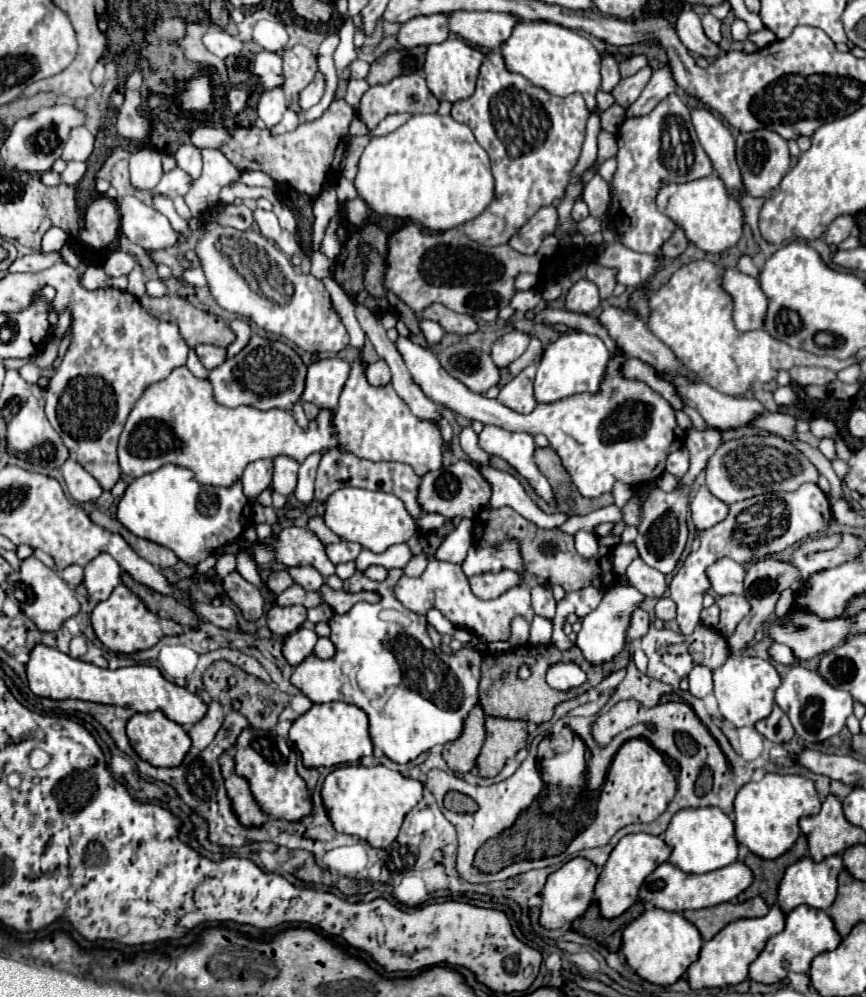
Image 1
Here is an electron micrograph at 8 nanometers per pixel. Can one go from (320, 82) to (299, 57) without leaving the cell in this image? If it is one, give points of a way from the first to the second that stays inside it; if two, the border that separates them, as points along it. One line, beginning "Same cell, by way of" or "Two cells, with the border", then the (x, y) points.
Two cells, with the border (302, 113), (299, 102), (300, 93), (302, 93), (302, 91), (313, 81), (314, 75), (316, 74), (316, 71), (318, 69)

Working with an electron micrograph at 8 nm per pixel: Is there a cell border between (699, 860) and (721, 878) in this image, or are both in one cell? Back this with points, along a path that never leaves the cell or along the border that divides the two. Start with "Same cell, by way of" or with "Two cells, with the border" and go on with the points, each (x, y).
Two cells, with the border (668, 861), (686, 873), (700, 874), (721, 869), (740, 858)

